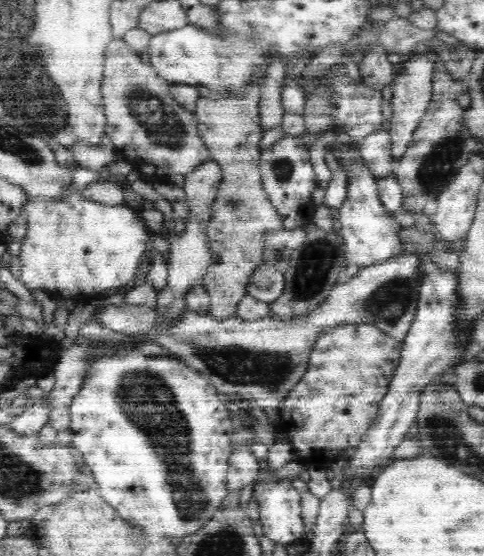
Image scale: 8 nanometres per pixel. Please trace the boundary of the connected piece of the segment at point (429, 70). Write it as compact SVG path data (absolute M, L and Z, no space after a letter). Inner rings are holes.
M416 55L408 59L402 68L395 73L392 82L393 98L391 99L391 108L393 115L391 117L391 129L389 130L392 143L392 157L398 162L406 152L407 148L412 144L414 130L418 128L426 108L431 104L433 98L432 78L434 78L433 57L426 55Z

